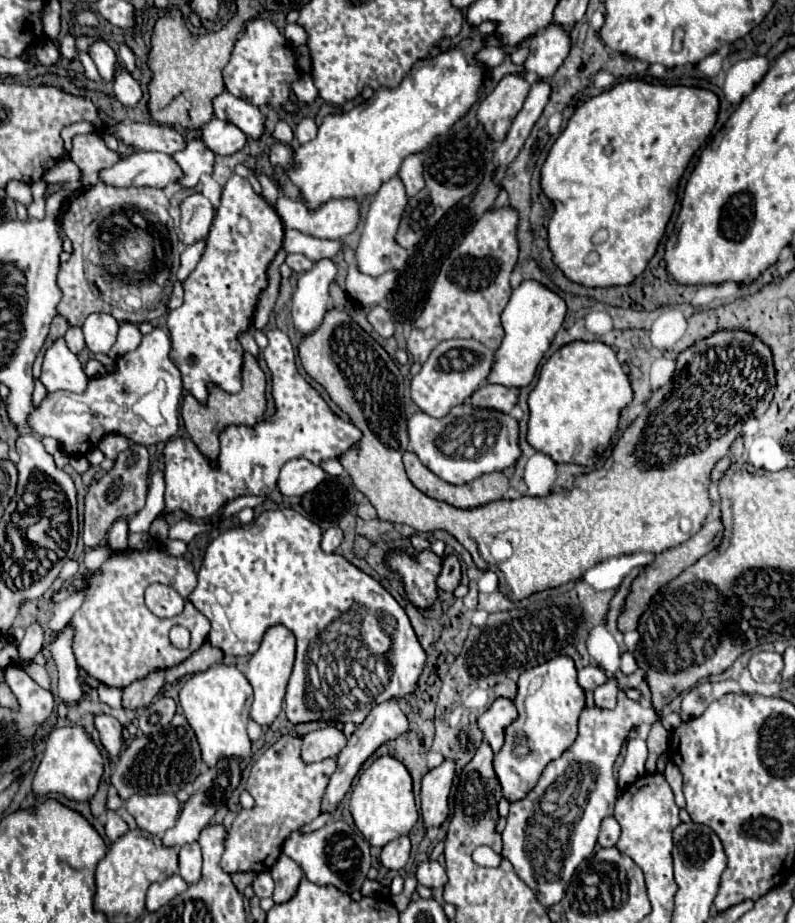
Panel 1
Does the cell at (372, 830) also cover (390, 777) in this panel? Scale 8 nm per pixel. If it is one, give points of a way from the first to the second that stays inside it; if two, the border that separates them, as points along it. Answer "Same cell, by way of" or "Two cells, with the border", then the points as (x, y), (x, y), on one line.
Same cell, by way of (377, 826)

